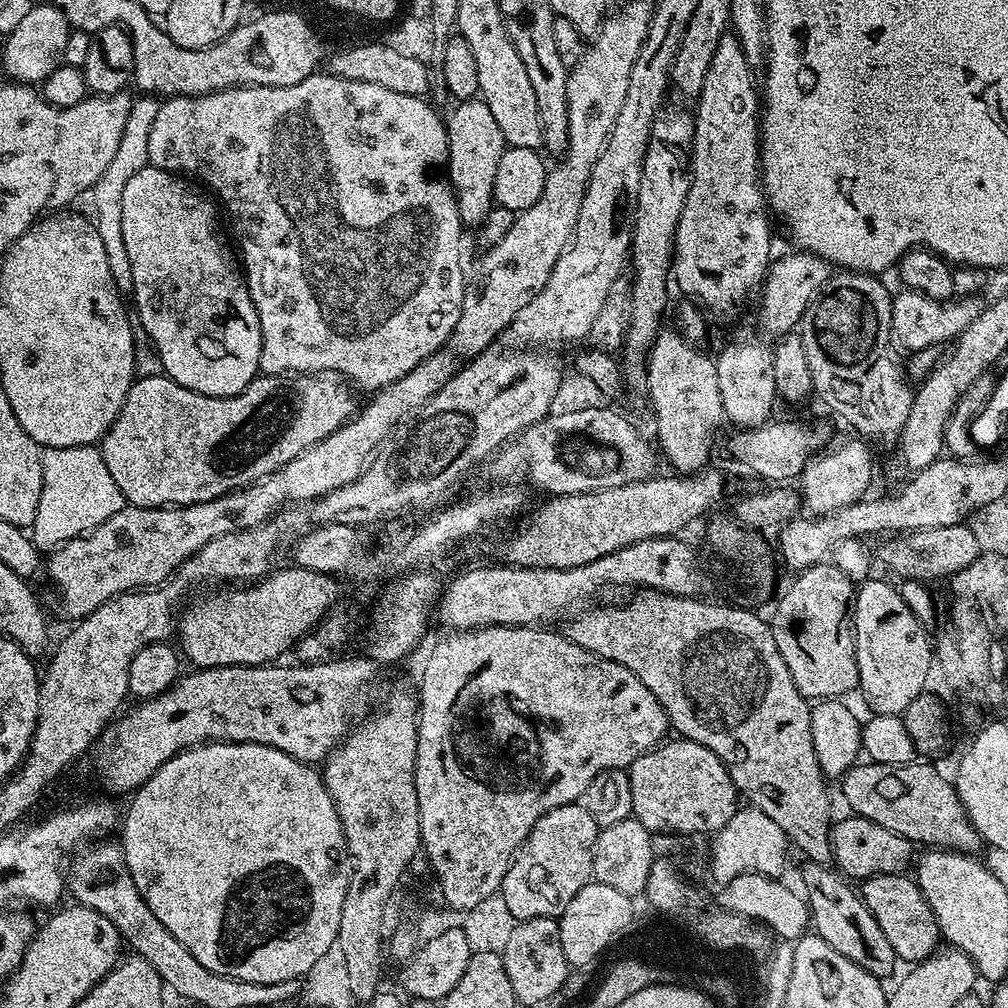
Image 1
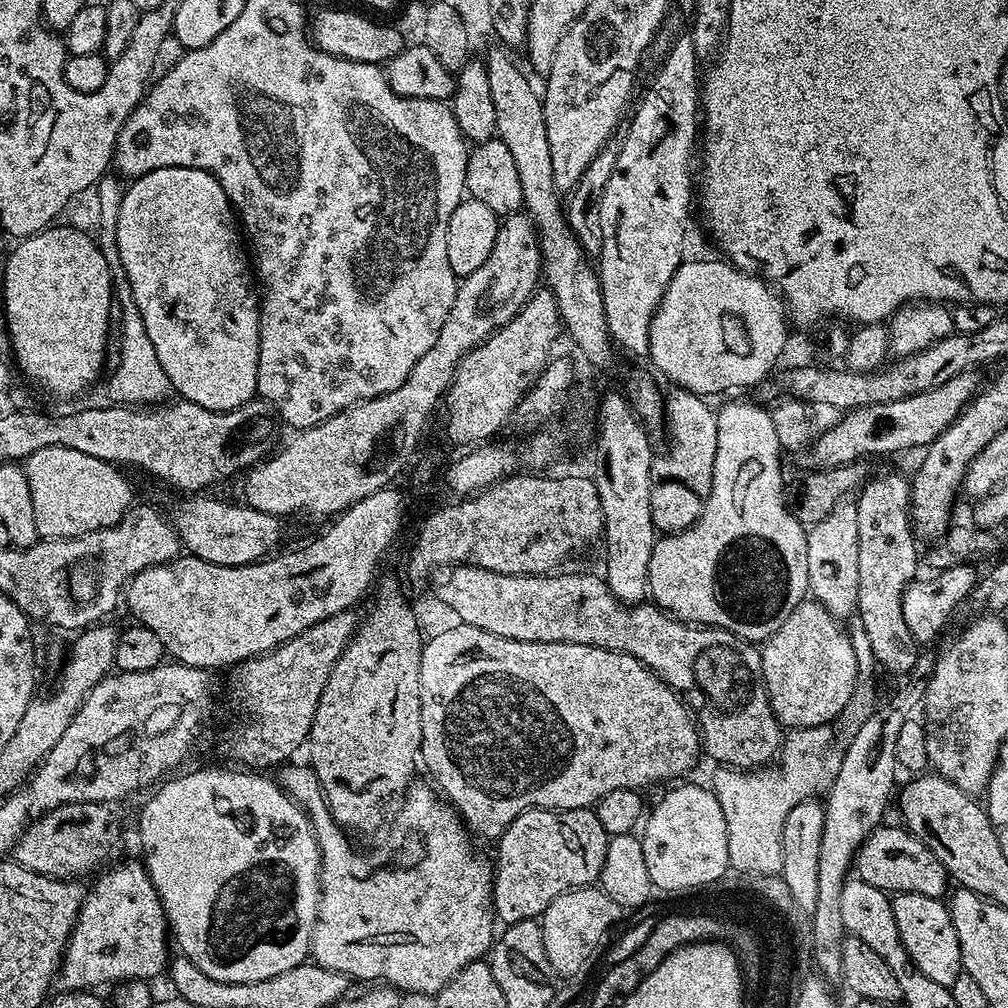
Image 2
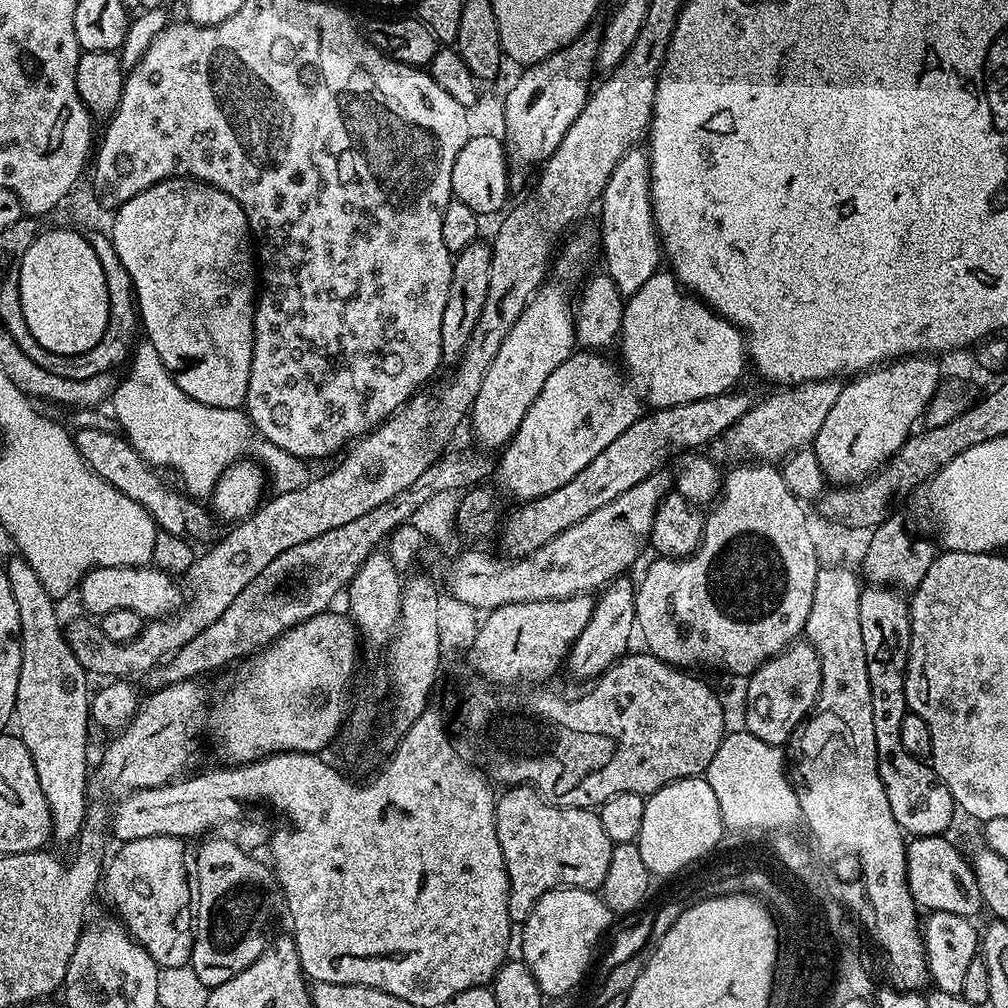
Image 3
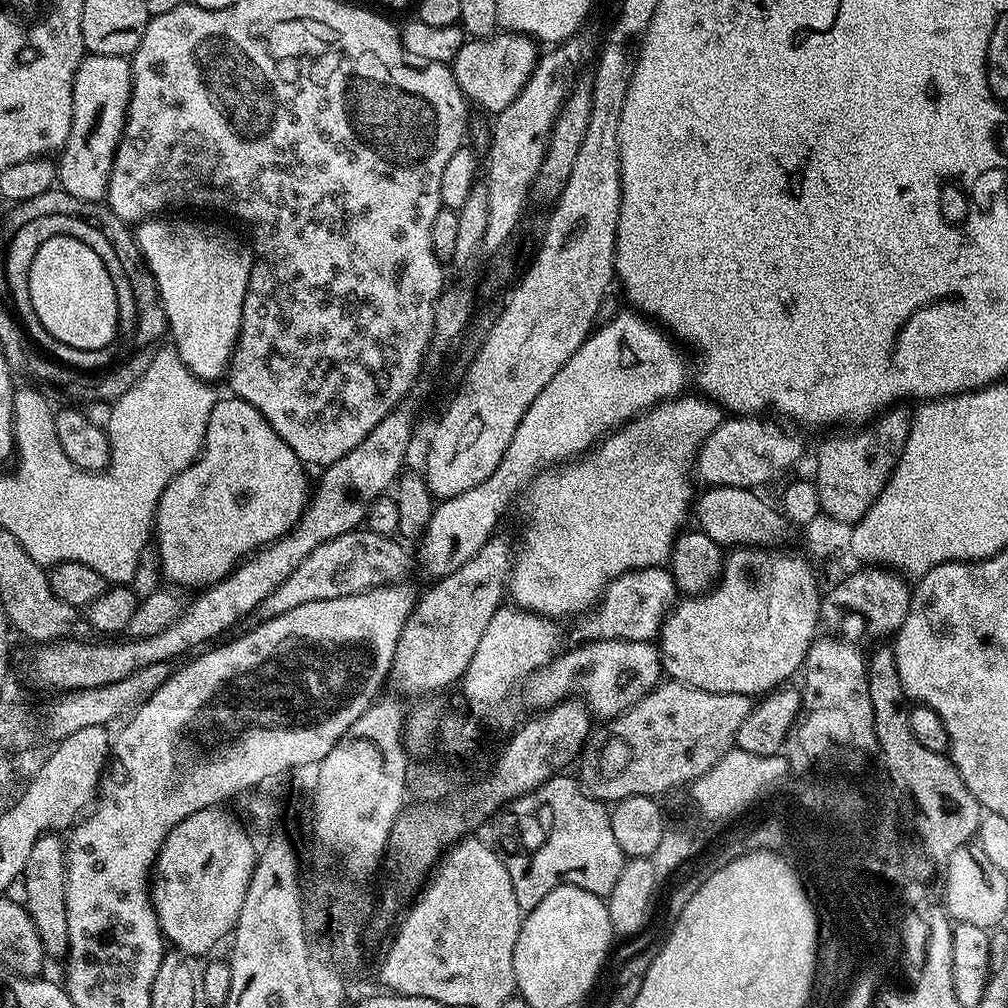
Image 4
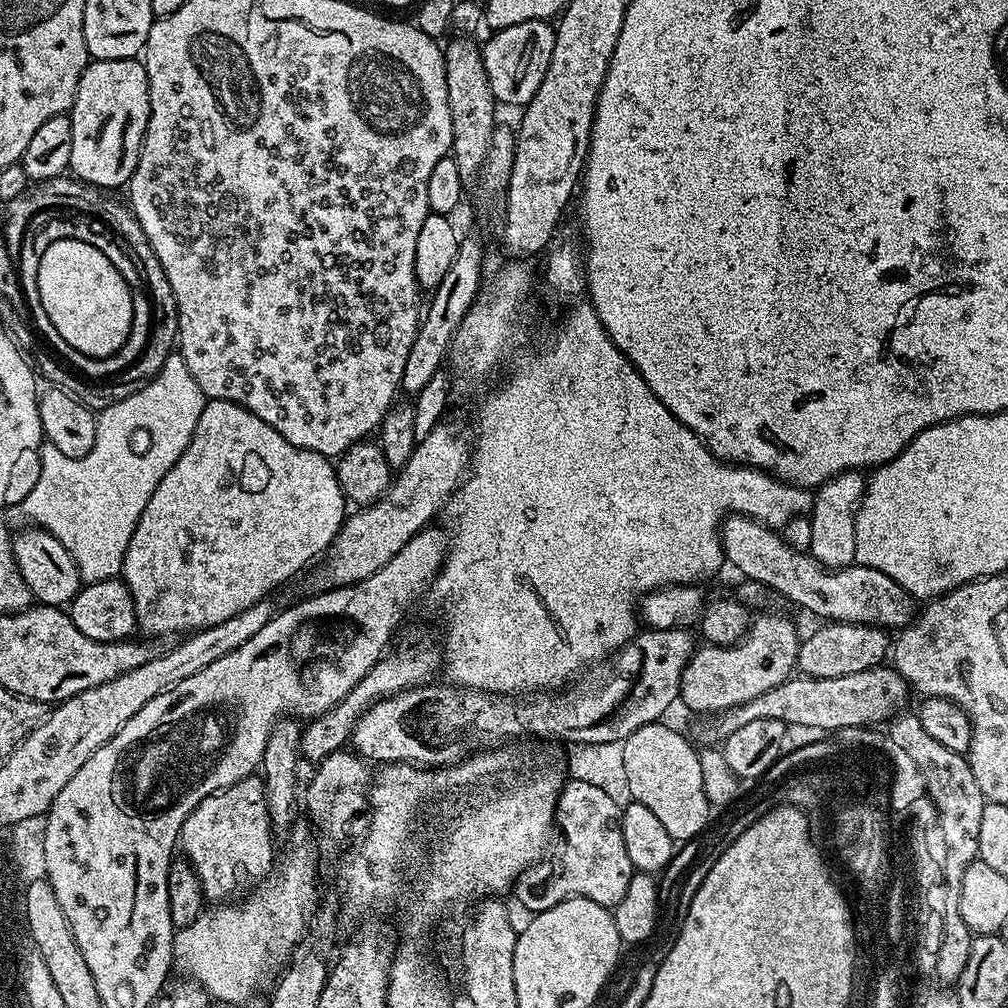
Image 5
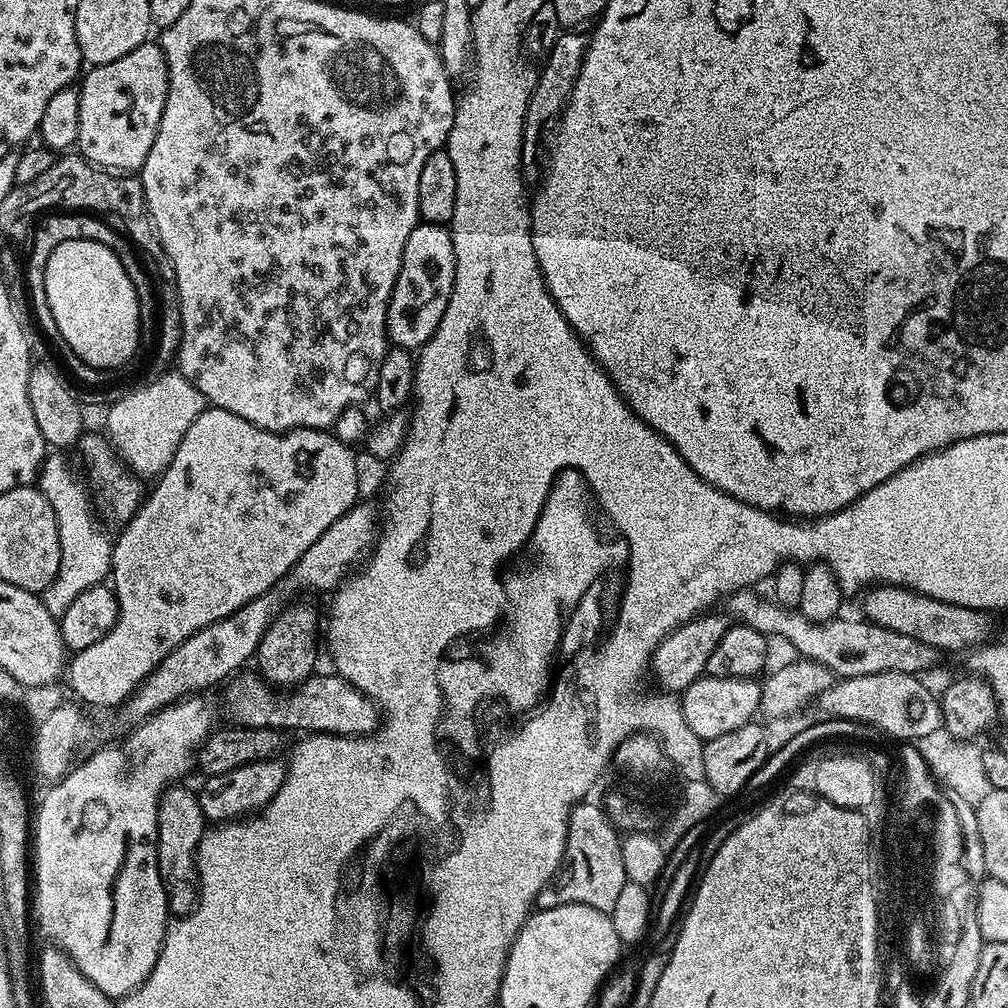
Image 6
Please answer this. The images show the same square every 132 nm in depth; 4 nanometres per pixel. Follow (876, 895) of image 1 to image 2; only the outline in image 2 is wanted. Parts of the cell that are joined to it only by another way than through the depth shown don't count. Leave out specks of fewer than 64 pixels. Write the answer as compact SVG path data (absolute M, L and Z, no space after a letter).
M898 892L892 896L894 922L898 922L898 934L902 934L902 942L912 959L915 971L926 974L930 982L938 982L938 986L951 989L954 978L958 978L962 971L962 950L958 942L958 930L954 930L951 907L943 899L935 900L926 894L913 892Z

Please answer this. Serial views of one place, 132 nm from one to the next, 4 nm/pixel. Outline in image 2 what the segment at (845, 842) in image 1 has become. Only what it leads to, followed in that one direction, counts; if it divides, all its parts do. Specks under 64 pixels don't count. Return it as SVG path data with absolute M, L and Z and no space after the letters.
M879 826L869 834L855 855L854 872L857 877L870 886L878 886L882 891L895 894L898 892L913 892L914 894L926 894L935 900L941 899L949 891L950 877L946 866L912 832L903 826L886 828Z

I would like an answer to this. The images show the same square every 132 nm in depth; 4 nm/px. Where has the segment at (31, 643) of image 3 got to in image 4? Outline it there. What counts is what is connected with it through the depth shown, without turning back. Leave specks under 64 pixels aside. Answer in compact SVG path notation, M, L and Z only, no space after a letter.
M49 834L36 839L24 863L22 877L25 892L22 900L38 930L38 938L44 947L44 955L48 958L67 957L70 942L70 929L66 922L66 874L68 873L68 864L64 860L66 844L61 837L60 840L58 837L59 835Z

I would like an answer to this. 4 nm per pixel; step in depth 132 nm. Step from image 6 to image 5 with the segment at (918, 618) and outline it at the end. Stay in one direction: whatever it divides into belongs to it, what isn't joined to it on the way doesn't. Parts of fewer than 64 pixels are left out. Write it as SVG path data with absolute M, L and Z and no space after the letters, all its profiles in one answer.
M726 516L720 526L720 544L724 547L725 561L733 564L743 579L758 582L775 595L777 592L785 596L790 603L821 616L821 621L903 630L914 619L913 597L896 584L894 578L882 574L882 570L858 563L835 570L824 568L807 551L788 545L777 529L767 528L749 516Z

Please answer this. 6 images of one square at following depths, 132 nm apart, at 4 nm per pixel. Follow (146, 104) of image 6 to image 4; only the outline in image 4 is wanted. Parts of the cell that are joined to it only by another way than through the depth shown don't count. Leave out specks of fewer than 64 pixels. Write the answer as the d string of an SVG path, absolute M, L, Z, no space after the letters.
M88 54L76 67L76 77L72 83L72 125L68 140L58 156L58 184L68 194L92 201L103 201L107 197L110 170L114 166L114 154L124 133L131 97L132 66L125 57Z

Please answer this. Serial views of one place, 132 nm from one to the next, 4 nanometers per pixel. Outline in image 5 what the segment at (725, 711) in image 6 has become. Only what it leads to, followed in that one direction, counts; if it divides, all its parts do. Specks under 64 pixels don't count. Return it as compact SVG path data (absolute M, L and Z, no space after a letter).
M765 611L765 616L757 615L752 623L748 626L748 632L736 644L708 644L707 646L697 647L696 651L692 653L686 670L682 674L682 682L680 683L679 699L684 700L684 704L692 712L709 712L715 714L717 712L725 712L734 706L742 706L742 702L750 702L750 698L758 698L758 694L766 694L766 690L774 690L774 686L778 686L782 682L786 682L797 671L796 659L798 658L798 650L800 649L800 642L802 639L801 633L796 633L796 628L784 616L779 616L776 612Z

